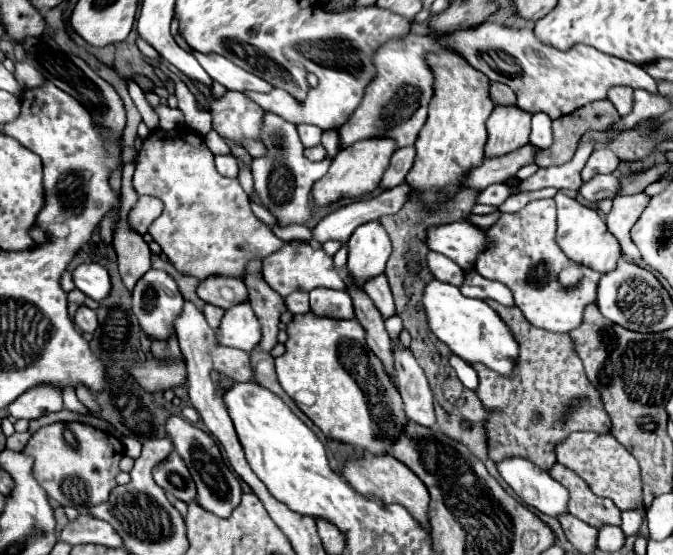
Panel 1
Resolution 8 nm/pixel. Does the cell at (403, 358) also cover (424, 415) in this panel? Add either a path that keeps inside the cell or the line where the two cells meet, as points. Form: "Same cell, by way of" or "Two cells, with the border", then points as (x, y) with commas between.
Same cell, by way of (425, 397), (426, 415)

